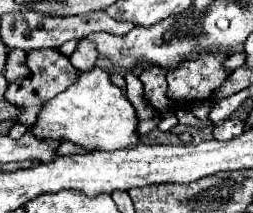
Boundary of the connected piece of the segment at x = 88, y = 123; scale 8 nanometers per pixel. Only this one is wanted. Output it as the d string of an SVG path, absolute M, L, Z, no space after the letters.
M93 67L89 71L79 71L77 79L75 79L75 83L71 87L67 87L63 93L55 95L53 99L47 99L41 105L41 111L39 111L37 121L35 121L35 125L33 125L31 131L33 131L33 135L37 139L43 139L43 141L63 139L63 141L71 141L75 145L81 145L85 149L115 151L115 149L121 149L121 147L133 147L133 145L137 145L139 137L137 137L135 129L137 129L137 115L135 115L133 105L123 97L121 89L115 87L109 81L107 71L103 71L99 67Z

